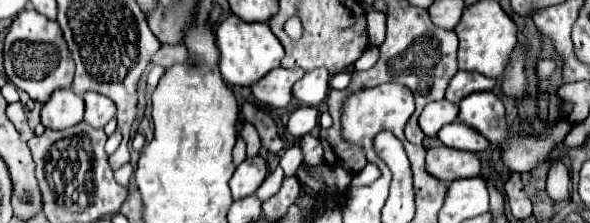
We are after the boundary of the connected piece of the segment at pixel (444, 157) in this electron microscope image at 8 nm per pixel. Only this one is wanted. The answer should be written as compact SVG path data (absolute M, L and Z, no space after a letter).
M448 146L430 148L426 154L426 170L442 182L450 184L458 178L474 178L480 176L482 164L474 152L456 150Z

